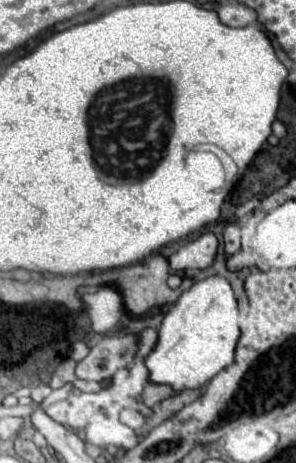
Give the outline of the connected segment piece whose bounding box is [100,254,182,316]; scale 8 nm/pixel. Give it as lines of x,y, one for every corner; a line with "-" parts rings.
154,254
154,256
148,256
144,262
138,262
138,264
130,264
126,268
116,268
116,270
110,270
110,272
104,272
100,276
102,284
106,282
114,282
118,284
118,288
122,288
122,298
126,300
126,308
128,312
132,312
134,316
138,314
144,314
148,312
150,308
154,306
164,306
164,304
176,304
178,296
182,294
182,290
172,290
166,280
168,280
168,260
166,256
162,254

